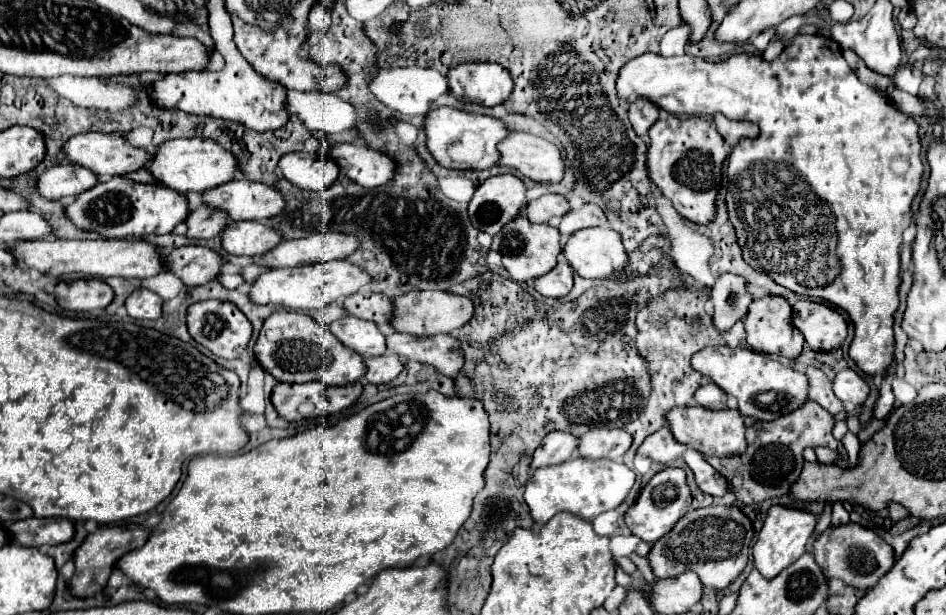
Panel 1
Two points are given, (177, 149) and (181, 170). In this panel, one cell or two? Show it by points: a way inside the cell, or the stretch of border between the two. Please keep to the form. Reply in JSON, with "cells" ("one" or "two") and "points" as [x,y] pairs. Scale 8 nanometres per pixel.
{"cells":"one","points":[[177,160]]}

